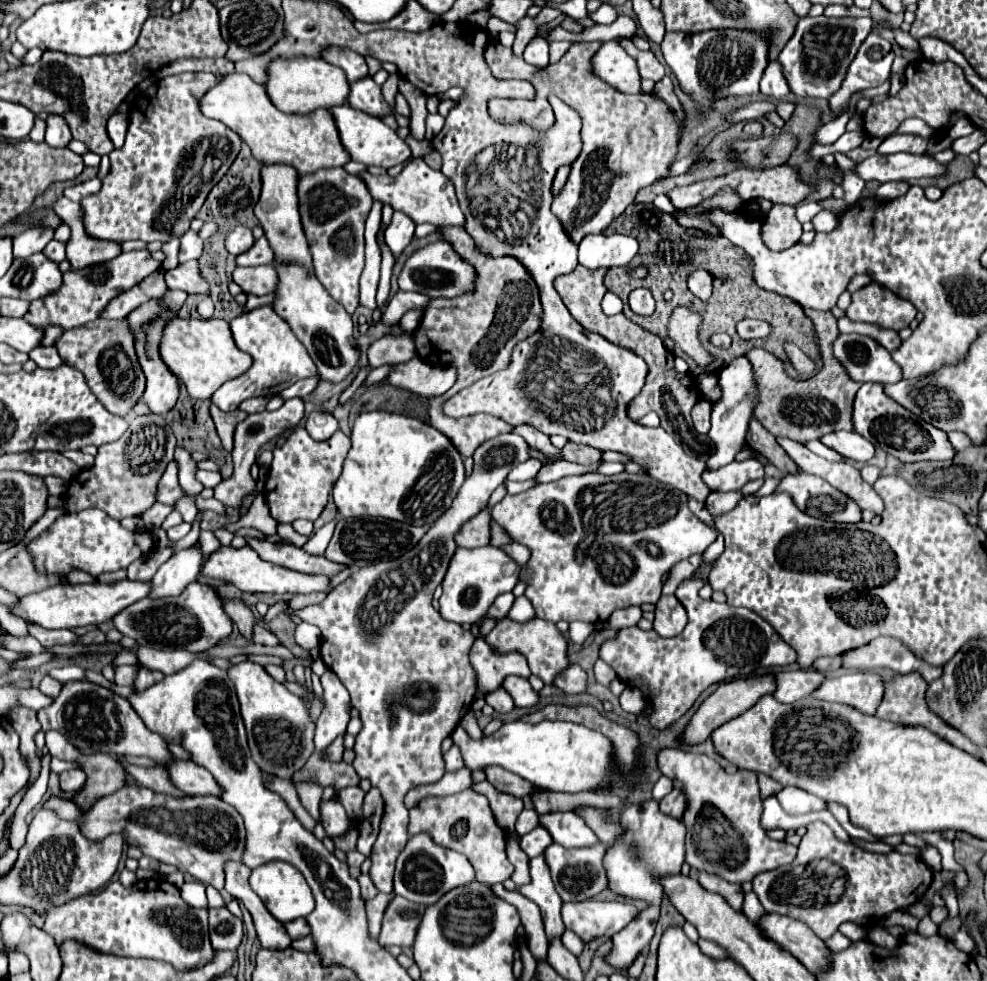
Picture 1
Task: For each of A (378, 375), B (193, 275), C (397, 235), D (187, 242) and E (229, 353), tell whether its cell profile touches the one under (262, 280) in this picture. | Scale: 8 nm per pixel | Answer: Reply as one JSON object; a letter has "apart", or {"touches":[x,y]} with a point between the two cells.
{"A":"apart","B":"apart","C":"apart","D":"apart","E":"apart"}

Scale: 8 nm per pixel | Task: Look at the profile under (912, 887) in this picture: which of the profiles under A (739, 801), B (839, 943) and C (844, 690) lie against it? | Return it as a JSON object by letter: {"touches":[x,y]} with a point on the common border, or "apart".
{"A":{"touches":[777,867]},"B":{"touches":[831,935]},"C":"apart"}

